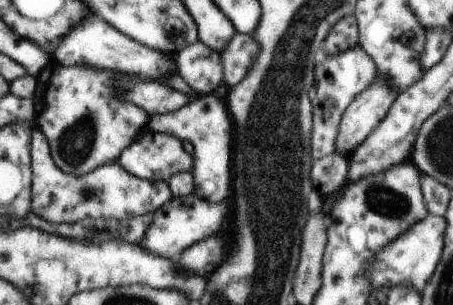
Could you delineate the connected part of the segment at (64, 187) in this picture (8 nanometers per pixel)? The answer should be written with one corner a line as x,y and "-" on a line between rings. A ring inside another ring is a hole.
36,126
32,130
30,155
33,159
32,211
49,222
73,224
86,218
115,219
120,222
149,215
169,202
174,196
169,182
150,181
132,175
118,162
98,167
83,176
64,172
55,162
43,131

